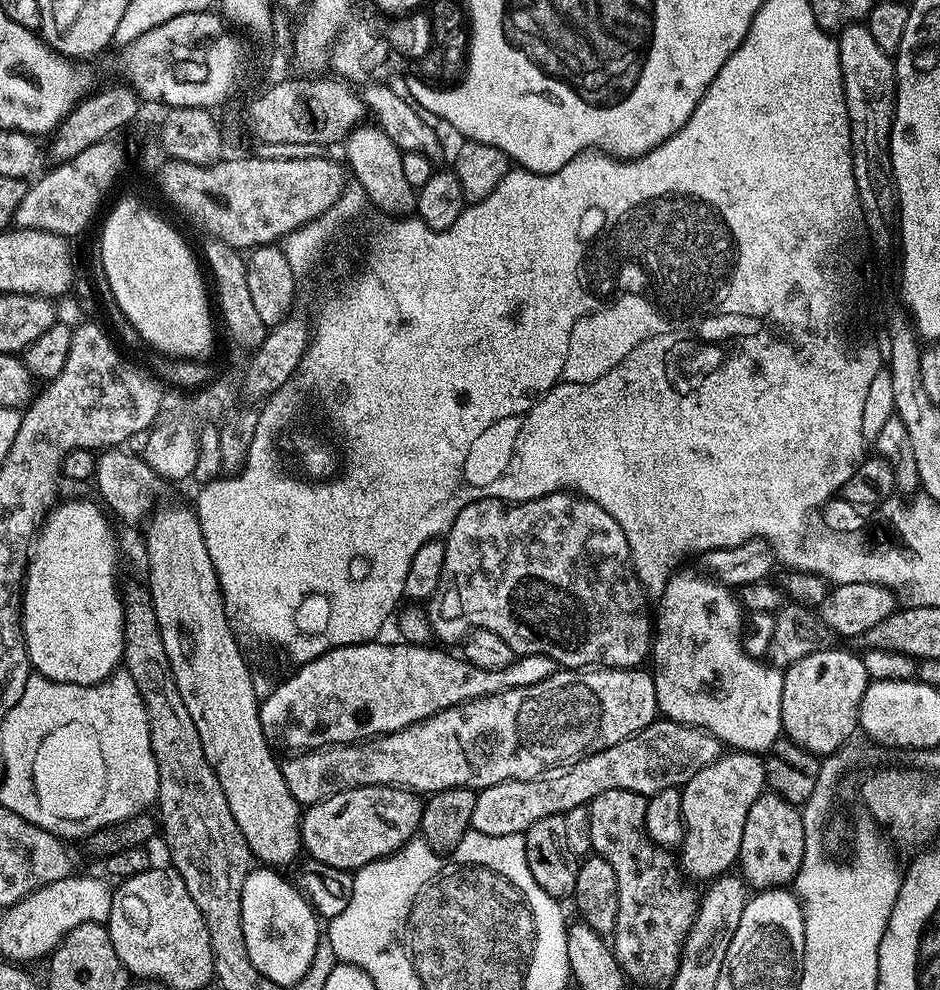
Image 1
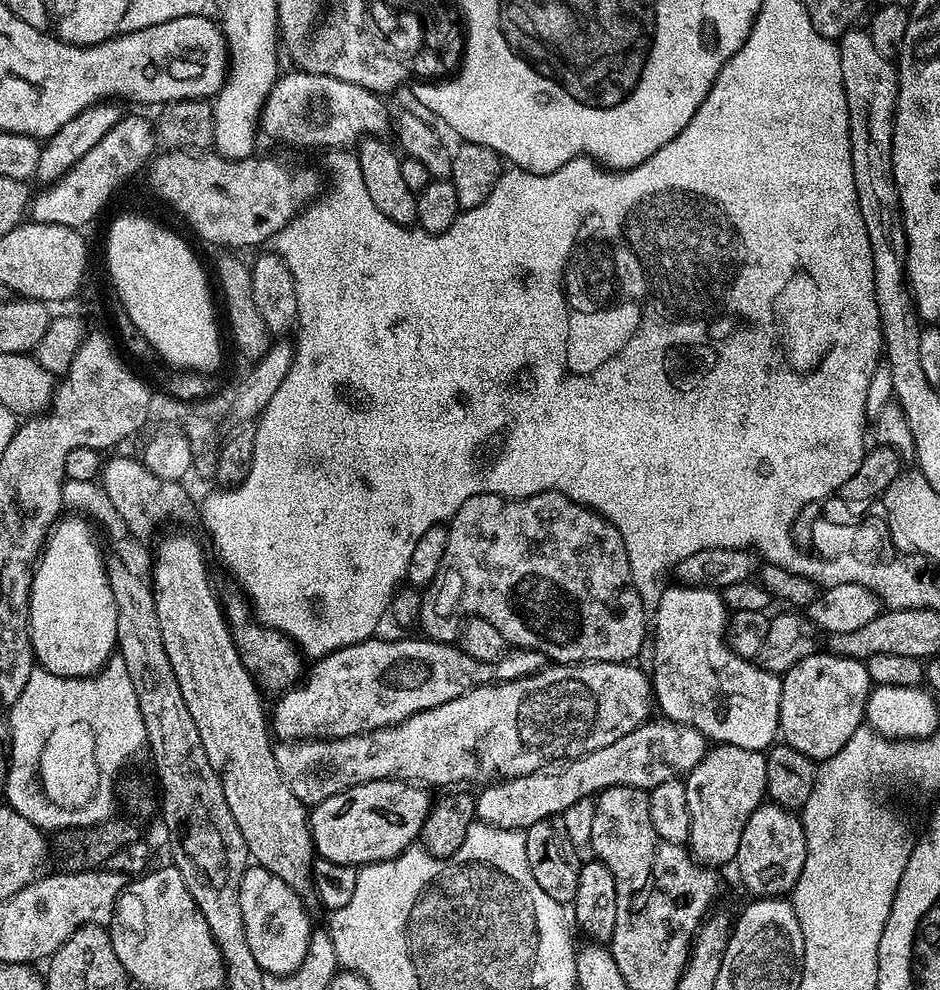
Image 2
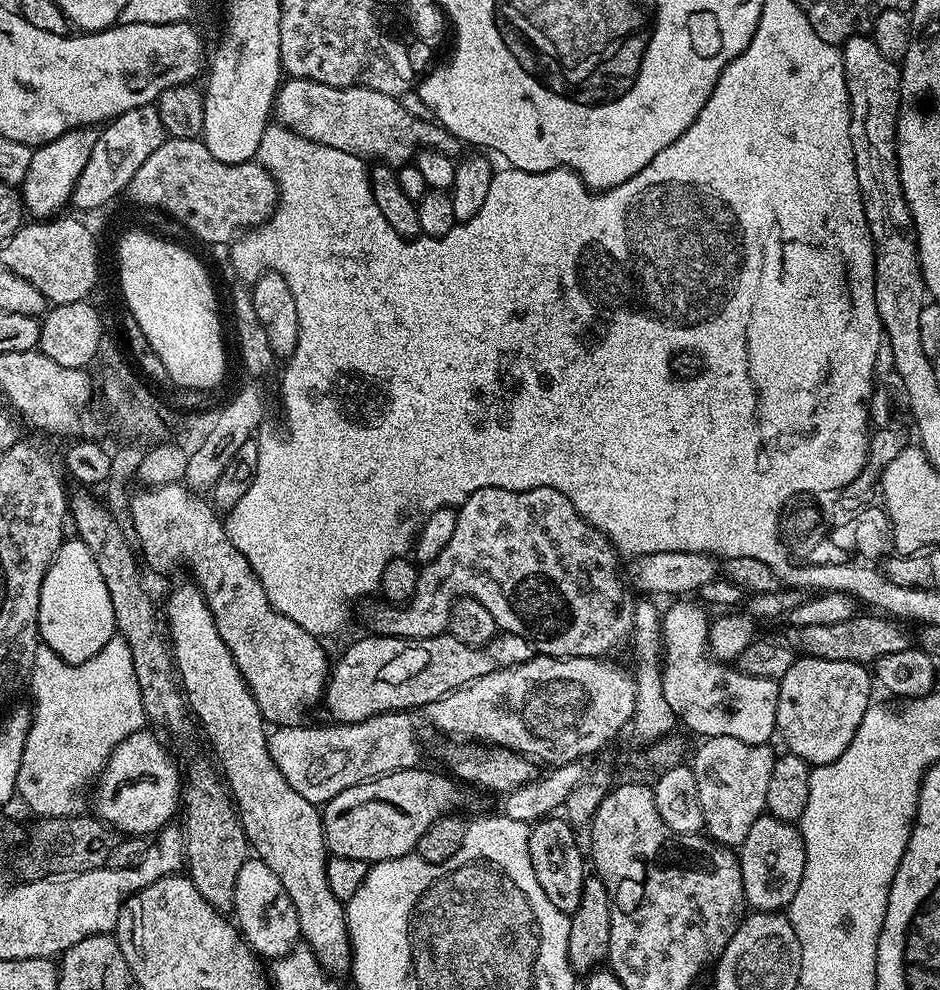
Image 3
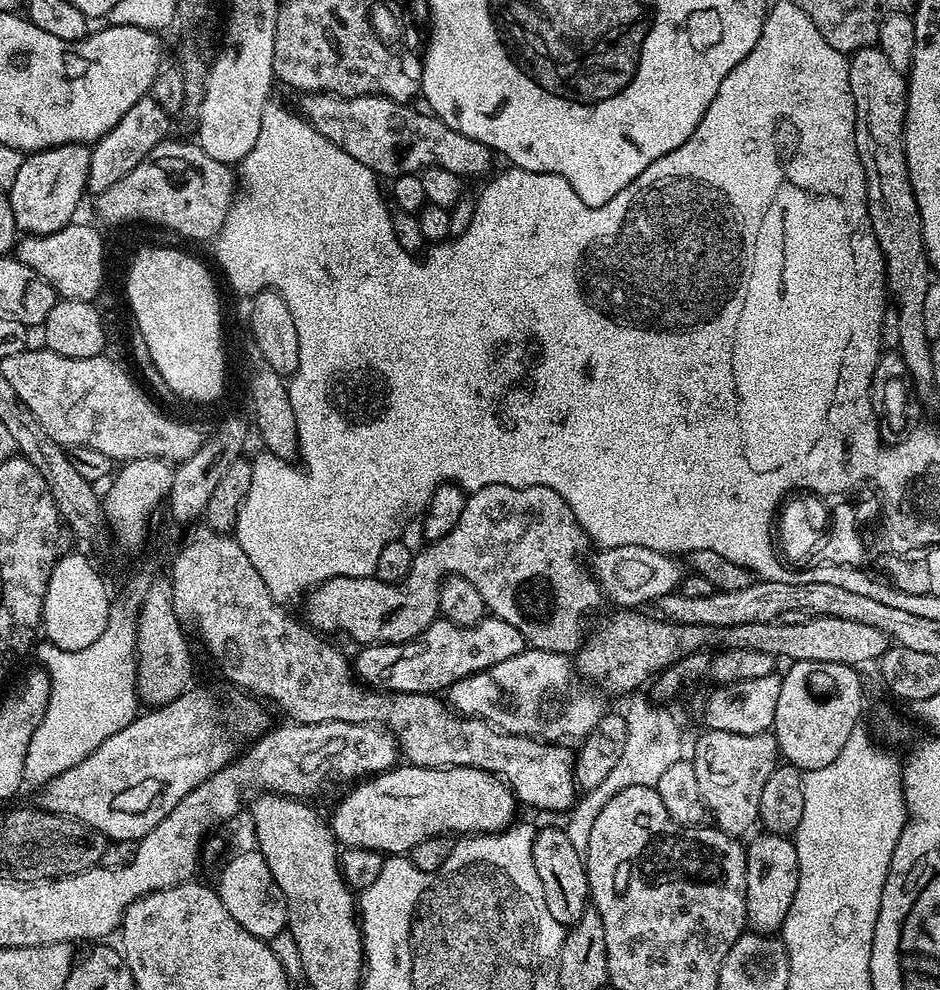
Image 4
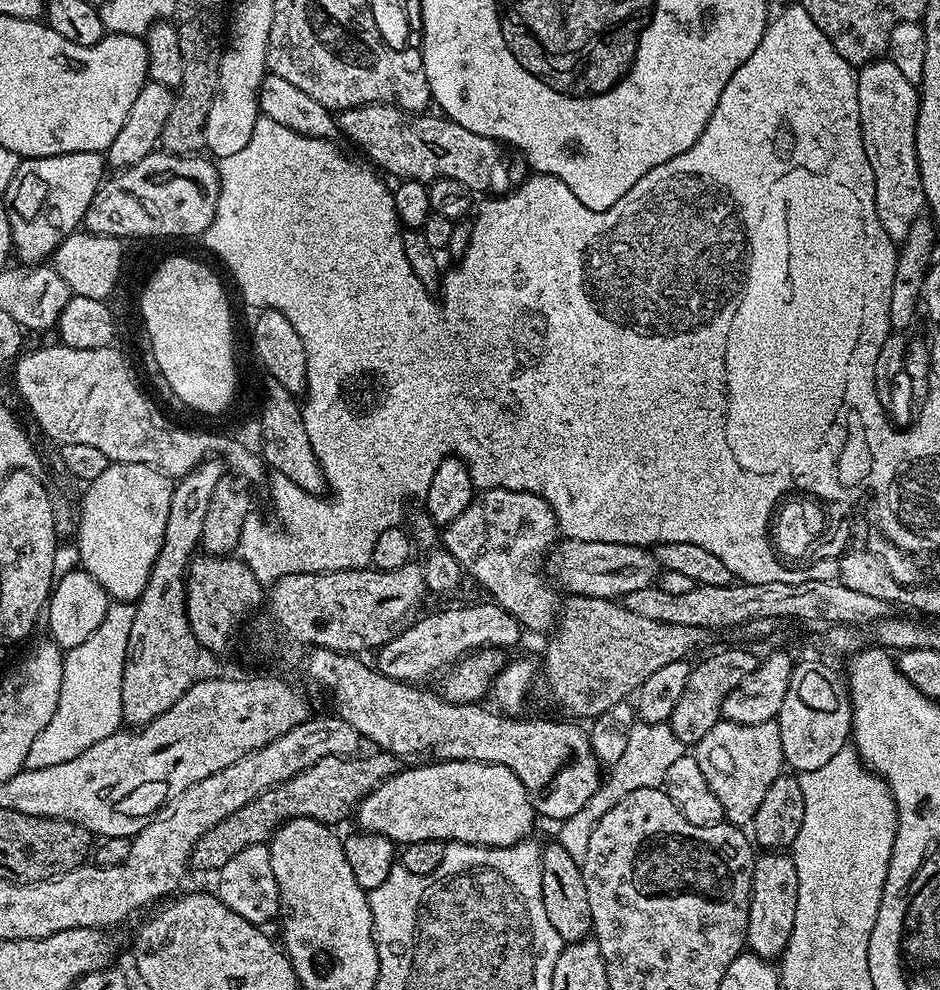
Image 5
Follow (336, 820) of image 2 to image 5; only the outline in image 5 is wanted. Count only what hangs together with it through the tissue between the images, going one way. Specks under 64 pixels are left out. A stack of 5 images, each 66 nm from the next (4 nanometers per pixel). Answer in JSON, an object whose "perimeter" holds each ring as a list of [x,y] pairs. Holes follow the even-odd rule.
{"perimeter":[[[441,760],[439,762],[424,762],[421,768],[408,768],[391,776],[386,783],[371,792],[356,809],[355,819],[360,819],[360,828],[366,832],[379,832],[380,835],[392,841],[393,845],[403,846],[413,844],[414,842],[422,842],[423,840],[442,840],[445,842],[455,842],[458,844],[478,844],[485,848],[505,848],[506,846],[514,846],[518,842],[529,839],[533,835],[532,827],[538,821],[538,813],[532,804],[532,795],[526,790],[526,786],[518,778],[518,774],[512,769],[502,766],[501,764],[487,764],[486,762],[478,762],[477,760]]]}

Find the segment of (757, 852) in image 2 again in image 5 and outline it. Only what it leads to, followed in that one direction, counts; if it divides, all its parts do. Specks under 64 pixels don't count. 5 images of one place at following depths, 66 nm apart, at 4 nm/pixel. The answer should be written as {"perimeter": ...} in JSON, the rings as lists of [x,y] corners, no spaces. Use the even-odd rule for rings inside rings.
{"perimeter":[[[768,850],[757,855],[752,875],[752,894],[748,897],[747,947],[769,962],[783,957],[784,948],[794,930],[794,910],[797,906],[798,870],[791,855],[780,850]]]}

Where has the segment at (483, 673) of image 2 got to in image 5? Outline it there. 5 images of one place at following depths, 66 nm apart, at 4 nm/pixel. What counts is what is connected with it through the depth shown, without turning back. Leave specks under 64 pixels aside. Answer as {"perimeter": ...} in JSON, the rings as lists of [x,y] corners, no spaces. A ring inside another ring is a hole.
{"perimeter":[[[495,602],[487,603],[468,604],[465,608],[444,608],[437,614],[436,620],[420,620],[413,628],[405,627],[379,649],[377,656],[380,657],[374,661],[375,667],[381,675],[390,676],[393,680],[424,682],[431,672],[444,667],[447,669],[469,652],[486,647],[508,650],[519,638],[521,629],[503,606]]]}

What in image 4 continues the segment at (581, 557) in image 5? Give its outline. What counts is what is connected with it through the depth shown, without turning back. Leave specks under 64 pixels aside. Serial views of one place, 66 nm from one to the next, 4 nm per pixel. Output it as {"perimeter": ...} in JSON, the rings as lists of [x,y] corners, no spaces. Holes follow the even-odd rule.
{"perimeter":[[[618,546],[617,548],[605,548],[597,551],[597,556],[590,560],[590,571],[596,577],[596,581],[600,584],[601,590],[604,591],[605,597],[609,601],[612,600],[624,610],[636,610],[640,604],[648,604],[651,602],[659,602],[664,595],[675,593],[680,587],[680,583],[686,575],[686,568],[683,563],[680,564],[675,555],[659,552],[658,550],[646,550],[646,546]]]}

